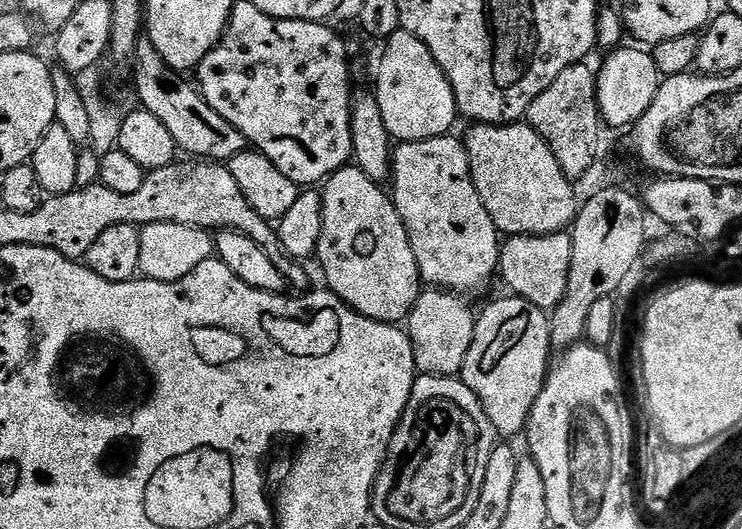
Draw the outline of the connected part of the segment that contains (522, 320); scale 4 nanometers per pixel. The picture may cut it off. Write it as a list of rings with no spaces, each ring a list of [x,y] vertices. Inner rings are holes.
[[[504,294],[501,300],[486,305],[484,313],[481,311],[477,315],[474,342],[470,342],[470,354],[466,354],[459,379],[470,386],[470,390],[474,390],[474,394],[482,402],[482,410],[486,410],[486,418],[490,418],[501,437],[512,438],[508,436],[516,436],[519,432],[521,435],[527,429],[530,410],[544,388],[544,379],[550,371],[548,355],[553,355],[553,352],[549,313],[526,302],[521,296]]]

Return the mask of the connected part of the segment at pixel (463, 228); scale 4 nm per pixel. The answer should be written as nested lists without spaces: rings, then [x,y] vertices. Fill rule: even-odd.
[[[454,137],[397,143],[392,153],[390,195],[406,226],[421,281],[440,290],[469,294],[486,287],[497,275],[502,236],[478,198],[464,141]]]

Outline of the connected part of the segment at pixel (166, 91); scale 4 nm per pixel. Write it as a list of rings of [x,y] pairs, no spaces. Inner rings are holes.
[[[146,34],[141,35],[136,47],[136,60],[130,69],[131,76],[140,98],[139,105],[166,126],[181,153],[186,152],[192,155],[189,157],[210,162],[227,162],[247,149],[245,136],[205,102],[199,89],[189,79],[175,72],[165,62],[162,54],[154,50],[154,42],[150,42]]]

